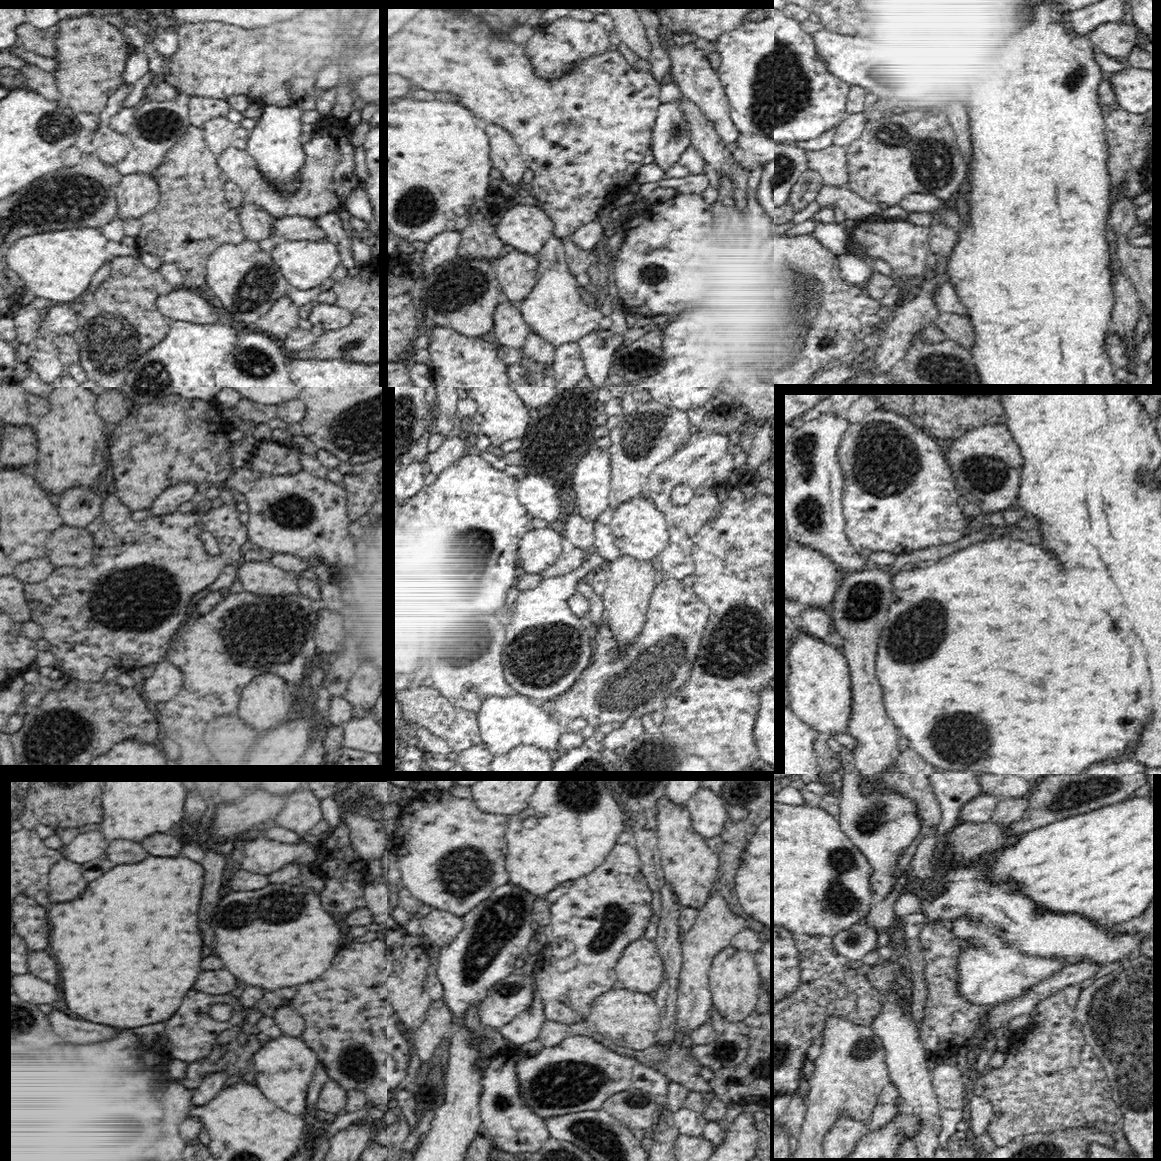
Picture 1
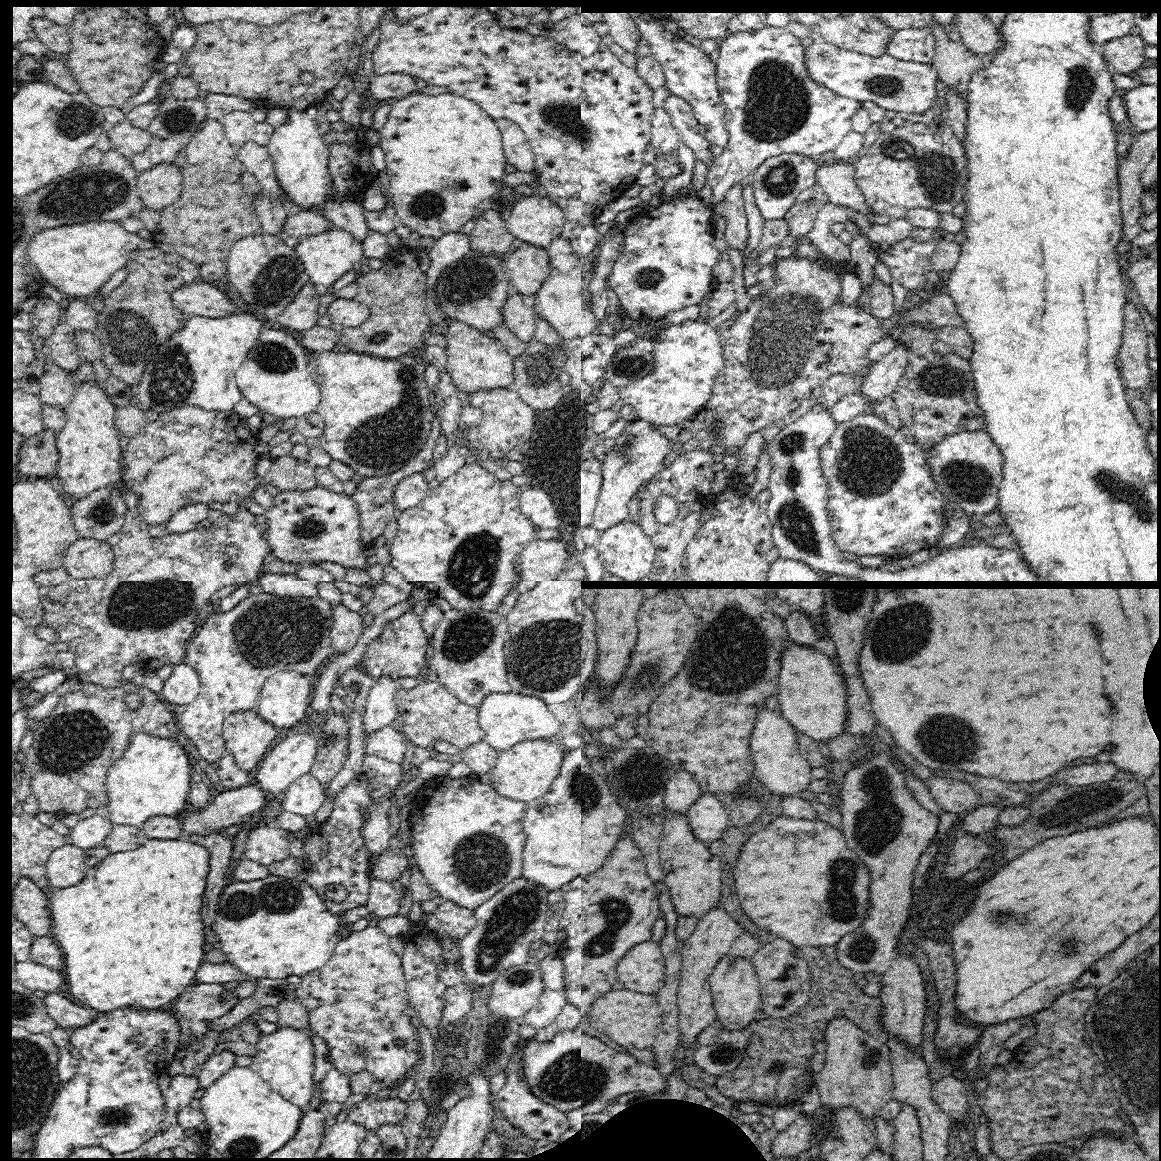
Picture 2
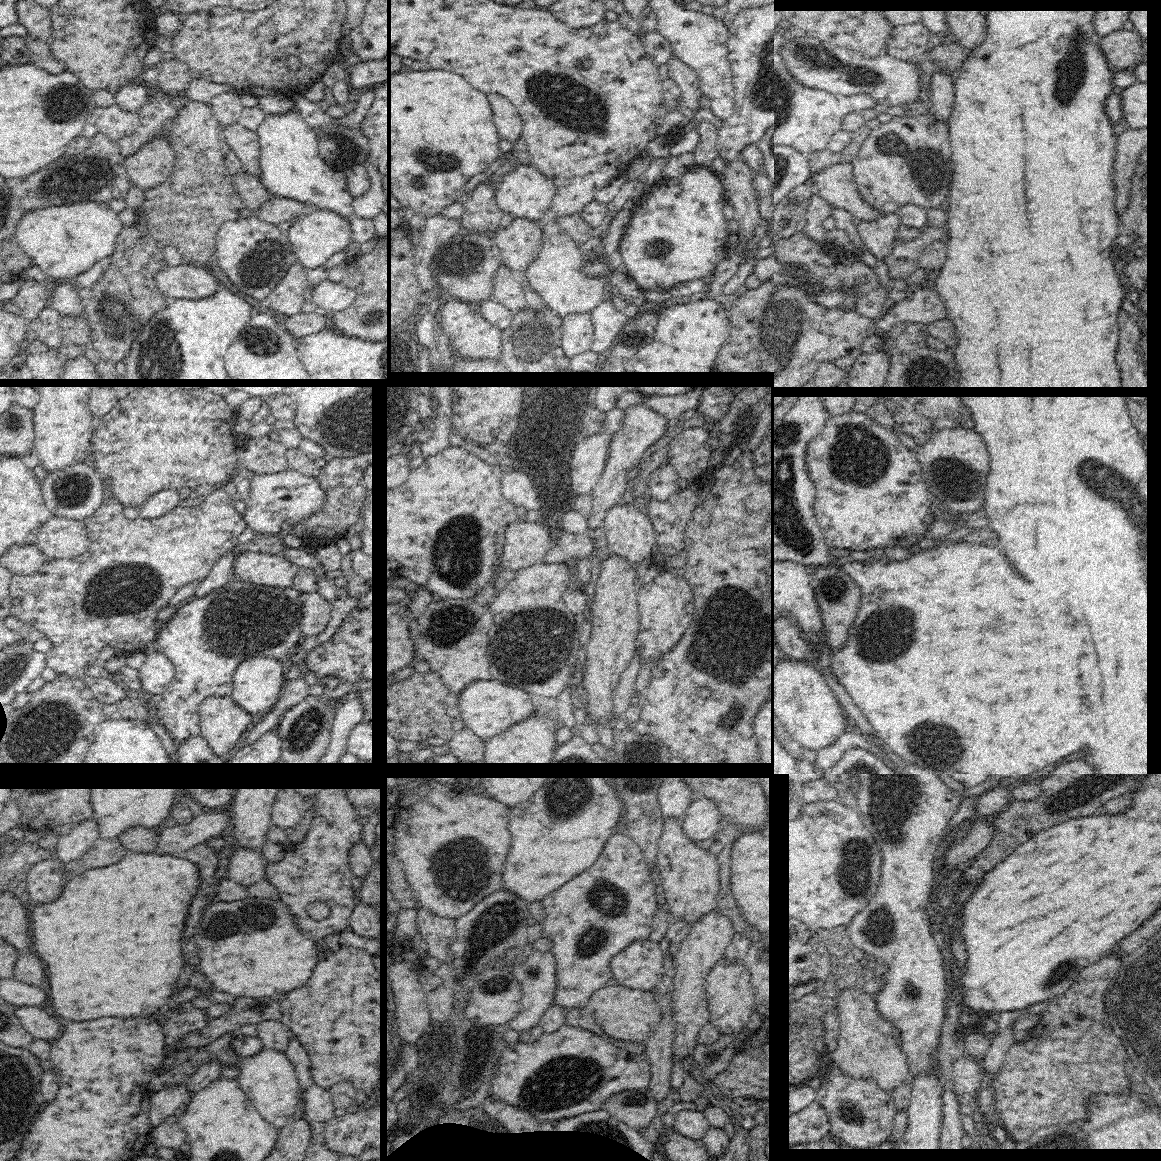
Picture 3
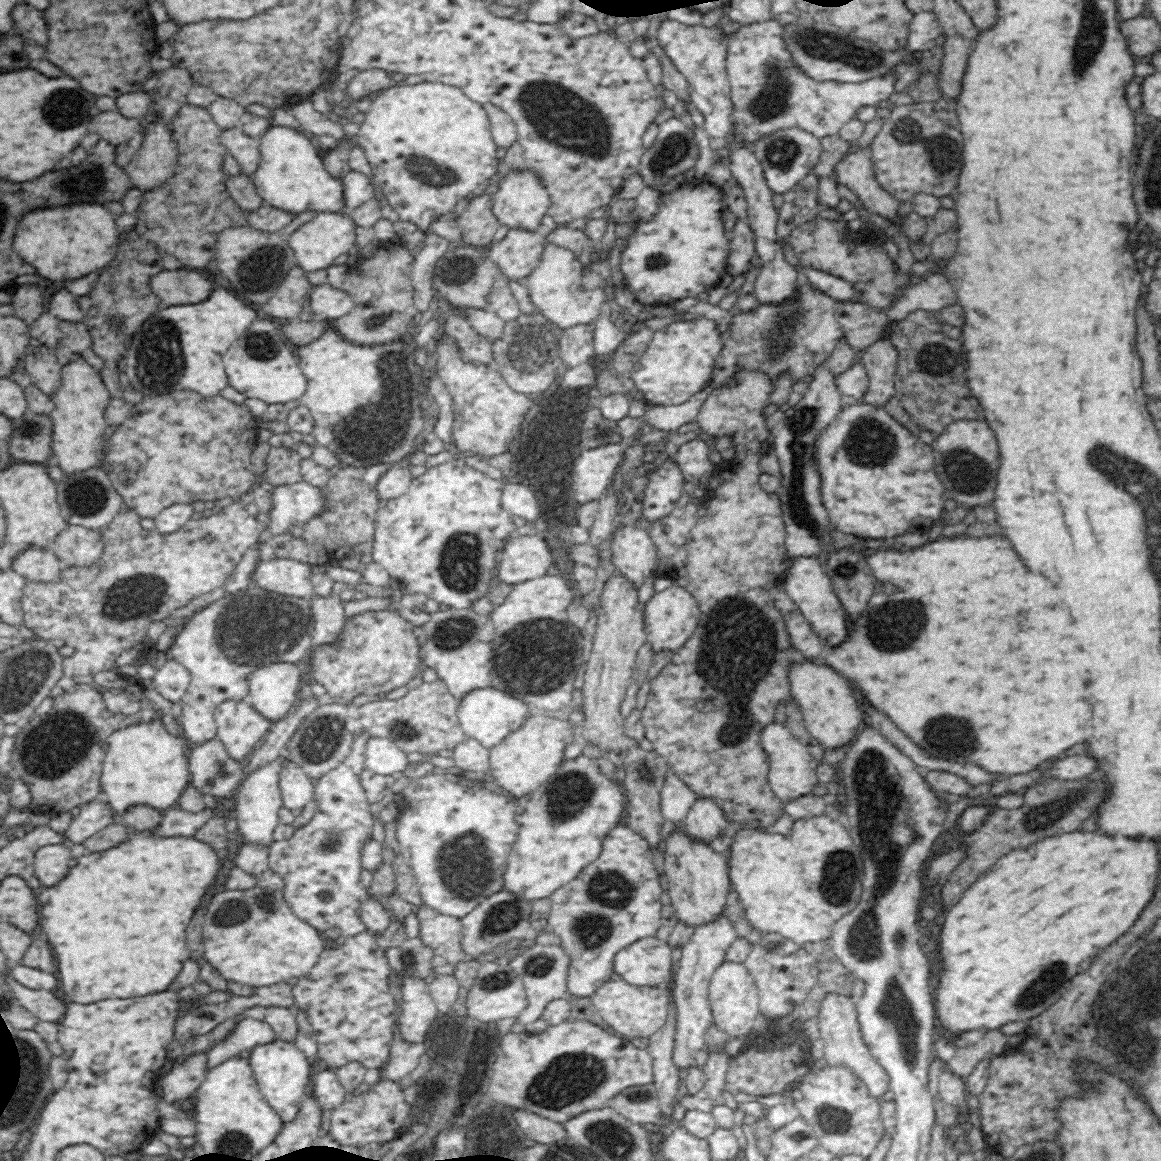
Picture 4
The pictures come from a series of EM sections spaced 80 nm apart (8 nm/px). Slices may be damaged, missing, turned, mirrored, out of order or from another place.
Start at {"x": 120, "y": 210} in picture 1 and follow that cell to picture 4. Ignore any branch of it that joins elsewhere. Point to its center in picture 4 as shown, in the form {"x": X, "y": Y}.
{"x": 156, "y": 164}

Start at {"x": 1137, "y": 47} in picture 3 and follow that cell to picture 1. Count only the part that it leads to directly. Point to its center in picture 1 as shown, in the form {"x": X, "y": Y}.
{"x": 1111, "y": 39}

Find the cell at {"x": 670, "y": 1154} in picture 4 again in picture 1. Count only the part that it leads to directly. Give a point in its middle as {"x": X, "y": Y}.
{"x": 692, "y": 1152}

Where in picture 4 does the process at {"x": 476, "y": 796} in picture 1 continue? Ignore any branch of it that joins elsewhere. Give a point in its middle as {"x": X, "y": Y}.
{"x": 523, "y": 763}

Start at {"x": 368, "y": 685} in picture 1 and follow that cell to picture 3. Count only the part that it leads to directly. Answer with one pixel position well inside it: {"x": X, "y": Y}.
{"x": 317, "y": 870}

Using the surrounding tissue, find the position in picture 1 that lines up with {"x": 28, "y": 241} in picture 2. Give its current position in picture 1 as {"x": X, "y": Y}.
{"x": 7, "y": 244}

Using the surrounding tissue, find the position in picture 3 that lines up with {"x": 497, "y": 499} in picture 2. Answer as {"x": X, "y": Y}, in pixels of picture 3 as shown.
{"x": 482, "y": 481}

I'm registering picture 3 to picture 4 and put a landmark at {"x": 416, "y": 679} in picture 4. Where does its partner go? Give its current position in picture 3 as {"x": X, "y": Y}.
{"x": 413, "y": 667}

